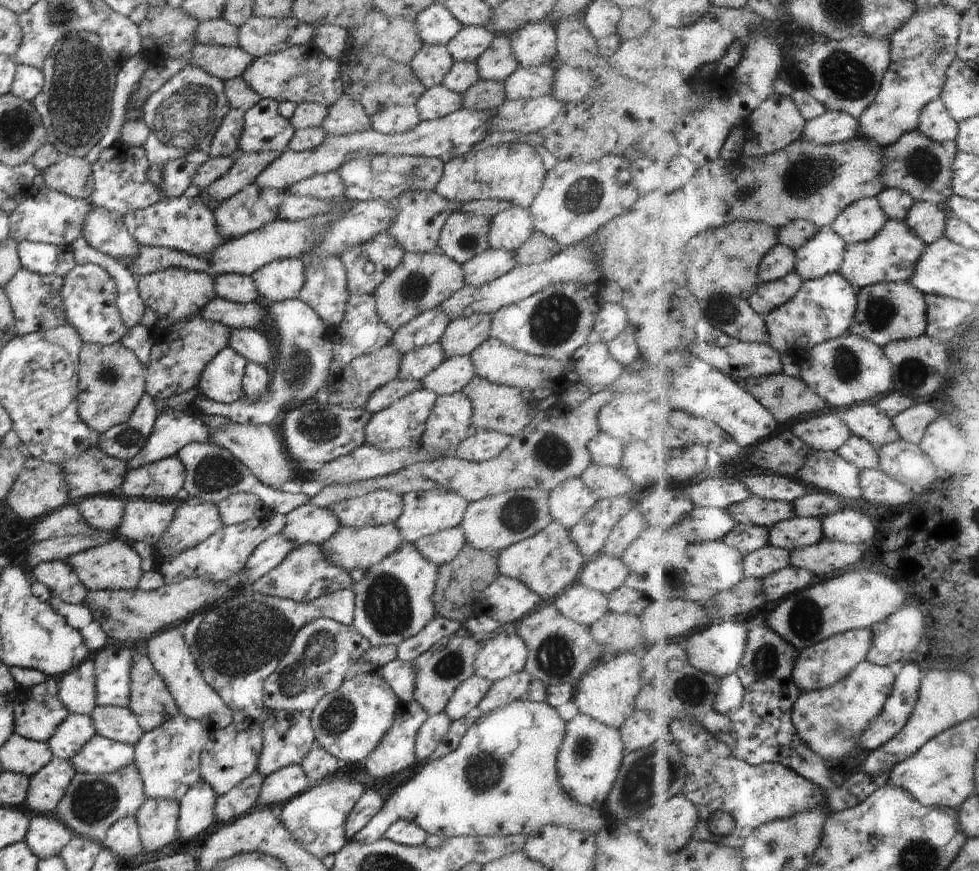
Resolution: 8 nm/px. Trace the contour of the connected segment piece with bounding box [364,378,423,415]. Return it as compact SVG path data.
M398 378L391 380L388 384L377 388L366 401L365 408L371 415L382 409L388 408L390 404L400 400L403 396L422 389L421 381L403 381Z

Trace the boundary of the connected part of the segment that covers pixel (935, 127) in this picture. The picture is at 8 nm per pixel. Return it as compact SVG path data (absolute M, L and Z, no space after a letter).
M943 98L936 99L925 108L920 129L926 136L947 143L956 141L961 132L960 122Z

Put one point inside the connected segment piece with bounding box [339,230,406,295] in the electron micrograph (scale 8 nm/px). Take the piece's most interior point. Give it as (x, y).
(368, 264)

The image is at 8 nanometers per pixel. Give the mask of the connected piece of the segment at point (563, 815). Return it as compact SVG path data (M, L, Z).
M517 700L508 703L506 706L497 708L488 714L483 714L478 720L474 721L474 724L470 725L470 728L466 731L466 734L462 737L456 750L453 750L450 754L439 758L438 760L428 762L418 772L412 780L408 780L406 784L402 784L398 790L394 790L394 794L384 802L380 812L377 812L371 821L359 830L352 839L352 841L358 841L363 845L369 845L377 840L383 838L386 829L397 820L409 820L414 821L420 828L423 828L429 835L436 834L442 840L450 837L469 836L469 837L507 837L508 835L524 835L527 837L530 833L535 833L540 827L546 825L561 826L574 831L588 831L597 833L607 826L609 817L605 814L604 810L594 810L591 806L580 805L576 802L560 784L557 772L557 754L561 749L561 744L565 735L565 721L558 715L555 708L552 708L546 701L539 703L533 703L530 701Z

